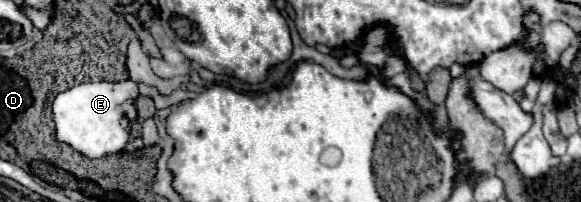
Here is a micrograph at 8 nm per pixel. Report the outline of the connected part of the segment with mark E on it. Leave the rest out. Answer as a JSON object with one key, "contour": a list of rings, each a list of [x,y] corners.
{"contour":[[[129,79],[115,83],[107,81],[81,83],[59,93],[53,101],[55,139],[91,159],[123,151],[129,139],[129,129],[123,129],[119,119],[123,113],[129,115],[131,121],[137,119],[135,109],[137,97],[139,97],[137,83]]]}

